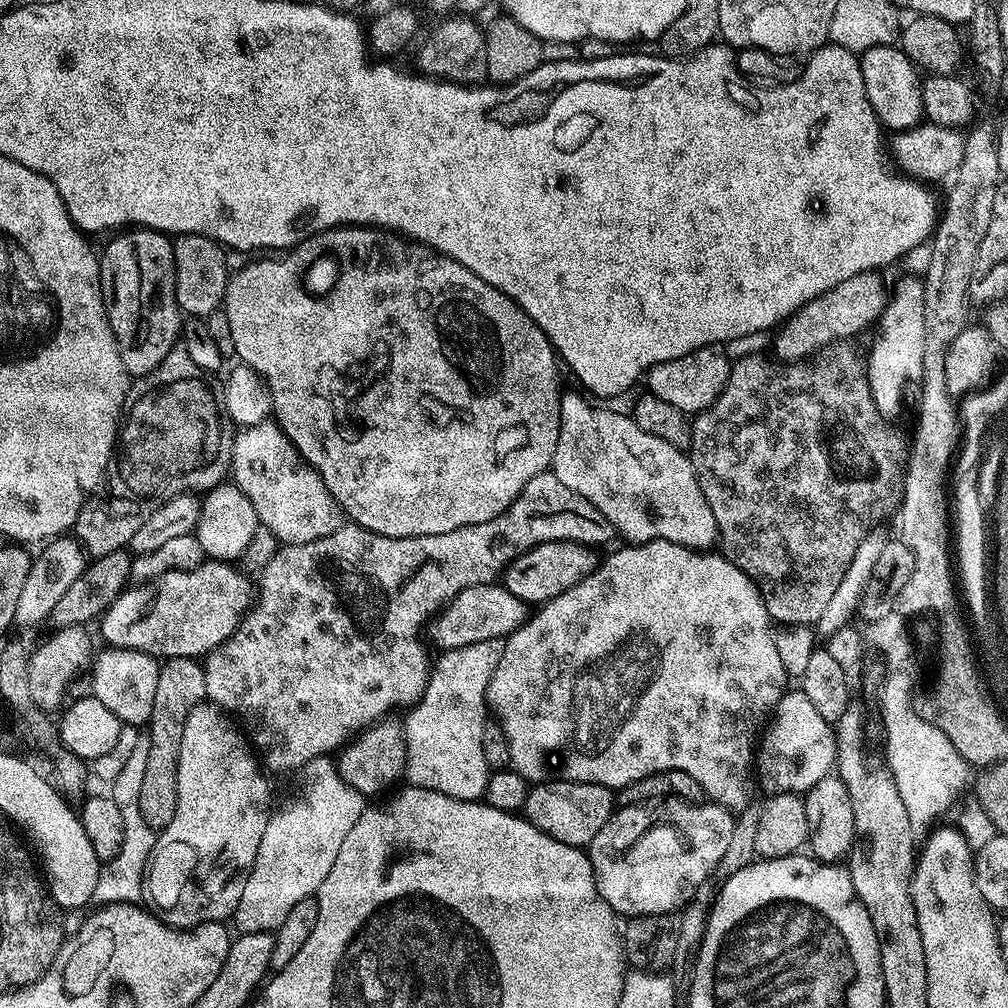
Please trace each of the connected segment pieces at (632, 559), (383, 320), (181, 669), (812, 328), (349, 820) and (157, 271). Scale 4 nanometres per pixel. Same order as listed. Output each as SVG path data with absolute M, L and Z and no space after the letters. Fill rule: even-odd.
M651 540L645 544L632 544L624 546L628 548L620 548L613 556L608 556L599 561L596 569L586 578L582 578L582 582L578 582L574 586L570 586L570 590L566 590L562 594L558 594L558 598L548 600L544 604L539 605L529 615L528 619L503 641L500 657L498 658L498 666L494 670L494 674L488 683L488 706L500 721L502 730L506 734L506 742L510 742L510 758L512 759L511 767L515 769L518 775L522 775L529 782L539 782L542 780L573 780L574 782L590 782L598 786L606 786L613 790L624 788L630 782L638 782L642 778L646 778L650 774L658 774L659 772L669 772L670 770L686 770L686 774L690 774L690 778L696 779L698 786L702 786L705 797L713 804L721 804L722 807L728 809L733 814L739 814L742 809L753 803L752 784L754 788L754 753L758 747L758 737L761 735L762 729L765 727L766 721L769 719L776 708L776 704L784 696L786 685L789 683L790 677L786 670L783 669L781 659L778 658L777 647L775 646L774 624L768 619L768 611L762 602L759 592L756 591L755 584L748 579L746 574L742 574L742 570L738 570L738 566L731 564L727 558L717 554L712 550L697 550L695 548L687 548L681 544L674 542L666 542L665 540Z
M337 226L328 228L325 232L314 232L307 236L299 244L295 245L281 260L260 260L257 264L248 264L241 272L233 271L228 278L226 286L226 294L224 295L223 309L226 319L230 322L230 331L234 337L234 356L241 365L250 367L263 380L265 388L352 388L352 394L356 398L348 398L346 400L346 392L342 392L342 396L338 396L332 404L336 406L338 402L344 404L356 404L356 408L360 412L356 412L356 416L360 414L360 424L350 424L348 422L348 442L362 442L362 434L372 430L374 424L384 426L384 436L374 436L374 432L368 434L368 446L366 446L366 454L364 460L356 458L348 464L348 478L344 482L326 482L326 490L330 490L330 494L338 502L338 506L344 511L345 517L351 523L357 524L359 528L370 530L374 534L382 534L390 538L410 538L411 536L429 536L430 534L450 534L450 530L458 530L462 526L474 526L478 522L490 522L490 518L498 518L498 514L502 514L502 510L506 510L514 502L514 498L518 498L518 494L522 494L522 490L526 486L526 482L530 482L530 478L534 478L538 474L549 471L552 467L552 459L554 458L554 450L558 446L558 434L560 433L560 397L562 389L560 389L560 372L561 365L558 363L556 349L552 347L552 343L546 338L546 334L539 328L533 320L519 308L514 301L506 294L502 294L502 290L498 290L494 286L490 286L486 282L482 282L482 278L478 278L470 270L466 270L466 266L462 266L458 262L454 262L454 258L443 256L442 253L434 248L429 248L426 244L418 244L414 240L405 239L405 237L391 231L385 230L379 226ZM374 412L384 412L384 420L378 420L378 416L374 418Z
M178 658L164 660L160 664L152 719L146 725L152 745L146 761L141 796L142 816L152 829L164 829L174 819L174 810L178 810L178 756L184 723L199 704L205 703L207 694L203 667L195 659Z
M879 271L854 274L854 278L846 278L846 282L838 282L834 290L826 290L826 294L818 294L810 302L806 302L796 313L775 329L776 341L772 348L776 351L777 361L804 362L815 352L836 344L839 340L848 340L859 332L864 332L879 321L886 299L886 284Z
M313 767L300 796L277 807L268 817L266 834L258 846L258 854L244 883L239 900L235 901L237 933L275 933L288 915L299 909L307 896L319 892L338 850L342 838L350 834L357 813L352 812L354 793L331 767Z
M124 230L112 238L104 252L102 248L100 256L100 293L104 296L104 309L120 351L122 366L126 366L129 377L135 378L158 367L162 358L177 347L182 332L182 313L176 301L172 240L163 232L151 230Z

